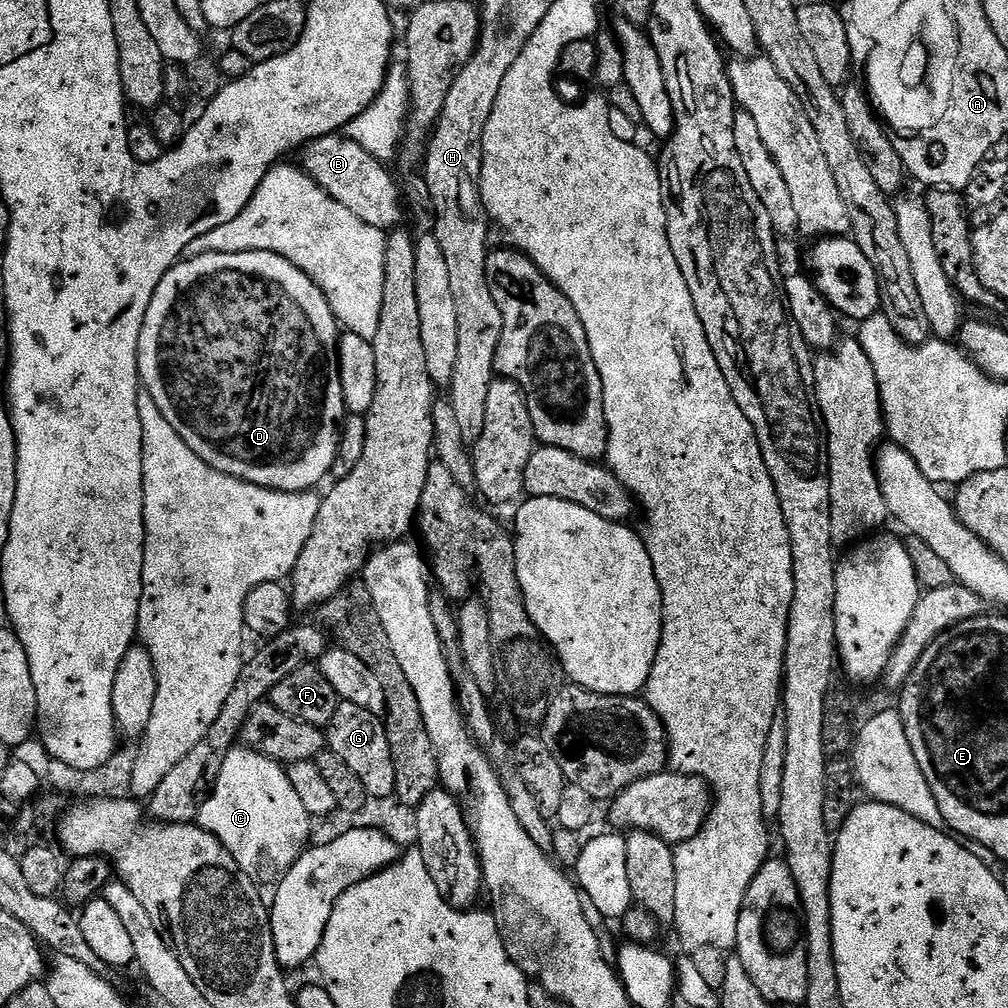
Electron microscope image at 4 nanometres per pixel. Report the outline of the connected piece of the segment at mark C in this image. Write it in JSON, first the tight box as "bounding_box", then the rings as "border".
{"bounding_box":[197,748,311,876],"border":[[[232,748],[213,792],[197,816],[200,827],[214,834],[251,876],[283,874],[309,845],[311,816],[290,783],[287,769],[252,748]]]}

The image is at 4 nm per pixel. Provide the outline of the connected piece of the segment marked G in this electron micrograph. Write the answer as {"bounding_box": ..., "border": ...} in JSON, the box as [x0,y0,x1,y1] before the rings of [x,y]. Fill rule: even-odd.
{"bounding_box":[326,702,396,800],"border":[[[342,702],[338,710],[334,710],[334,718],[330,718],[326,729],[327,751],[338,754],[354,774],[358,774],[362,786],[366,786],[372,800],[396,795],[396,771],[394,758],[390,754],[390,738],[385,721],[379,715],[362,706],[354,706],[354,702]]]}

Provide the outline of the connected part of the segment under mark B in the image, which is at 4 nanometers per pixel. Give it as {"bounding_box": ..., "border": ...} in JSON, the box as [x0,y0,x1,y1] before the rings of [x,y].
{"bounding_box":[302,134,405,230],"border":[[[340,134],[323,136],[313,140],[303,149],[302,167],[330,198],[342,202],[350,214],[358,214],[366,226],[392,230],[401,223],[404,216],[405,201],[402,199],[402,188],[387,172],[385,161],[372,156],[358,142],[349,140]]]}

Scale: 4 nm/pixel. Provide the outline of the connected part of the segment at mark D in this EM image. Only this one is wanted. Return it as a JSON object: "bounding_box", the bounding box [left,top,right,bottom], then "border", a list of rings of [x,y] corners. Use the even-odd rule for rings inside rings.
{"bounding_box":[138,250,346,492],"border":[[[245,250],[238,254],[193,255],[192,260],[188,259],[181,259],[180,263],[171,268],[166,278],[158,282],[154,298],[150,298],[138,342],[138,366],[143,391],[148,392],[154,402],[158,402],[162,418],[166,418],[166,422],[178,430],[182,442],[186,442],[186,446],[190,446],[190,450],[194,450],[202,462],[214,466],[214,470],[222,470],[222,474],[230,474],[263,488],[272,488],[276,492],[306,492],[315,489],[315,484],[322,483],[324,475],[326,478],[332,471],[342,425],[346,419],[338,355],[342,332],[336,323],[336,316],[330,310],[330,302],[306,273],[273,252]]]}

